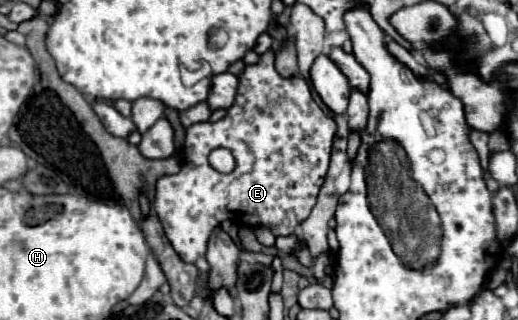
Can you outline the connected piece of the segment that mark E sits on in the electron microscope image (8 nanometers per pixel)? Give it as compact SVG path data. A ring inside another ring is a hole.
M267 51L259 57L259 63L247 65L239 73L237 97L235 97L233 107L227 111L227 115L223 119L219 119L217 123L205 121L205 123L195 123L195 125L187 127L183 157L179 161L181 171L177 175L163 175L157 179L153 211L157 213L157 217L163 225L165 237L173 245L175 253L187 263L195 263L199 257L205 257L207 239L209 239L211 231L227 217L235 219L235 217L243 215L243 221L247 225L253 225L253 227L263 225L263 227L271 229L275 237L291 235L297 229L297 225L307 219L309 211L313 209L313 203L317 201L317 193L327 175L329 153L331 153L337 125L313 101L307 81L299 79L299 75L293 75L291 79L283 79L275 71L273 61L275 61L275 53ZM217 147L229 149L235 157L235 169L227 175L215 171L207 163L209 149L217 149Z

